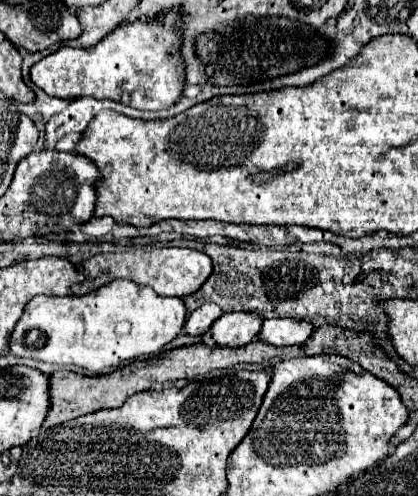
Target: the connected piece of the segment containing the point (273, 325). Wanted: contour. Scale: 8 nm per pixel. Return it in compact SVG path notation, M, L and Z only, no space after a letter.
M263 319L263 329L257 339L277 347L287 347L287 345L301 345L311 333L313 325L309 321Z

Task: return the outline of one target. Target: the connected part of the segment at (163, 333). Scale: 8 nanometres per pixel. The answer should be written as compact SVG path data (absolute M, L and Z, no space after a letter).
M113 279L83 297L33 297L9 337L9 351L15 357L75 365L91 375L101 375L123 361L157 355L181 333L183 323L183 299L161 297L153 293L151 287L137 285L127 279Z

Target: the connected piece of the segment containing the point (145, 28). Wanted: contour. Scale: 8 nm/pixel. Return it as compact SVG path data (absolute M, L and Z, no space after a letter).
M167 15L163 25L133 23L121 25L91 49L61 47L31 67L31 81L51 97L77 99L95 97L111 99L123 105L157 111L175 105L183 93L183 67L177 55L179 33L175 31L177 15Z

